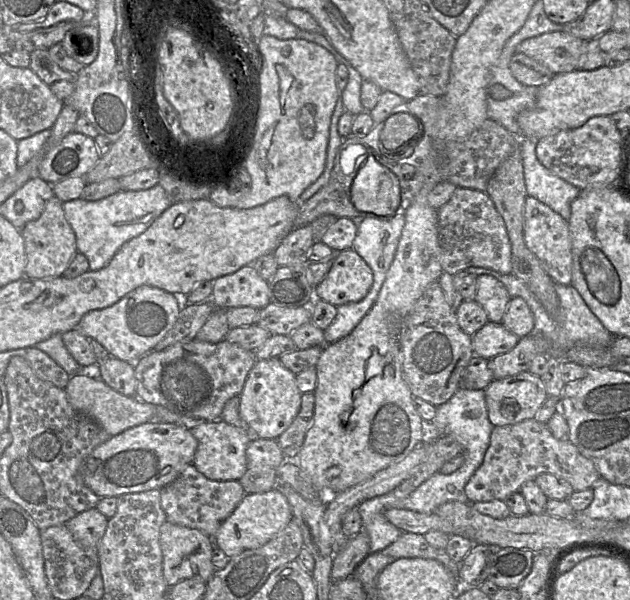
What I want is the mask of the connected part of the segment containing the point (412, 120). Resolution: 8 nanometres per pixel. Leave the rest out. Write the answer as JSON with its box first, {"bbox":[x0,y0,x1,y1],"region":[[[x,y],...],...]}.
{"bbox":[380,113,419,152],"region":[[[396,113],[390,115],[385,121],[384,128],[380,132],[380,140],[387,150],[397,149],[397,152],[409,147],[409,140],[419,132],[418,119],[409,113]]]}

